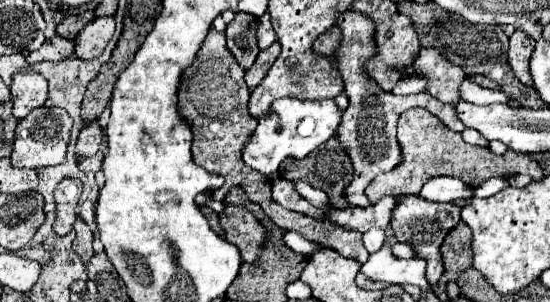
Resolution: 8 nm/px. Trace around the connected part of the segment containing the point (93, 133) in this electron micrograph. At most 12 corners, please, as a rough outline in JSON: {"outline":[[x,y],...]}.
{"outline":[[98,122],[86,126],[76,156],[94,156],[102,142]]}

